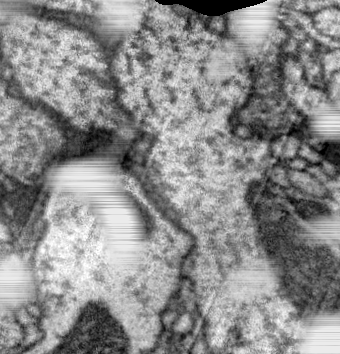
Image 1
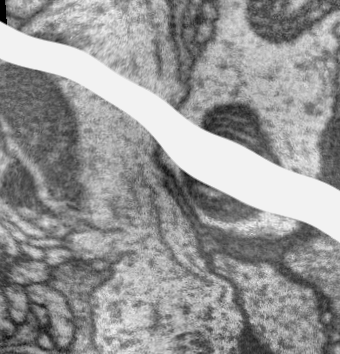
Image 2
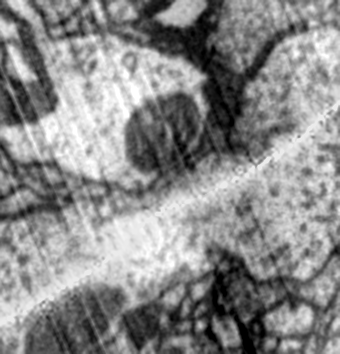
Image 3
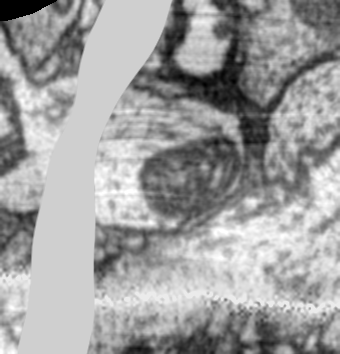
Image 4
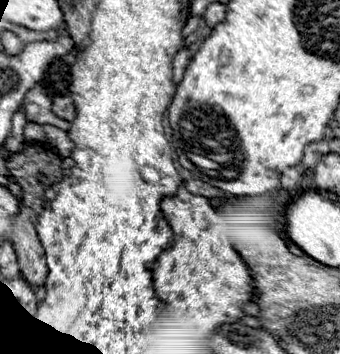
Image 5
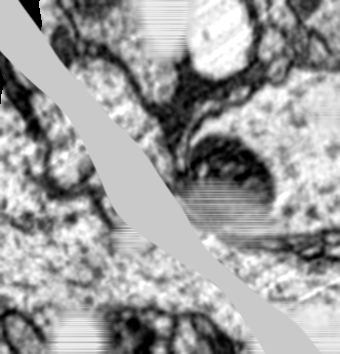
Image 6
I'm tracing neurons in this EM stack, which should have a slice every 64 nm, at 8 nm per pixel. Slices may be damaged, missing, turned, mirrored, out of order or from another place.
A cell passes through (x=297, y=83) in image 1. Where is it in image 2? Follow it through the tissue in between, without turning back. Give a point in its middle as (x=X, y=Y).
(x=61, y=321)

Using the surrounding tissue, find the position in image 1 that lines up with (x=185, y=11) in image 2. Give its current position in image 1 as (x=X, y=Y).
(x=193, y=342)

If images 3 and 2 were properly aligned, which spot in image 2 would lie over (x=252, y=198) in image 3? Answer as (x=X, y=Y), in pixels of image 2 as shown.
(x=170, y=282)

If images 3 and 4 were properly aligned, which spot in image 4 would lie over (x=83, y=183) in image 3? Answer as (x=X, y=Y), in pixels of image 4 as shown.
(x=119, y=233)

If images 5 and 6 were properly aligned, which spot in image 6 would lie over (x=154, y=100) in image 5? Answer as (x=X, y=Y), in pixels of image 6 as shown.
(x=240, y=253)

